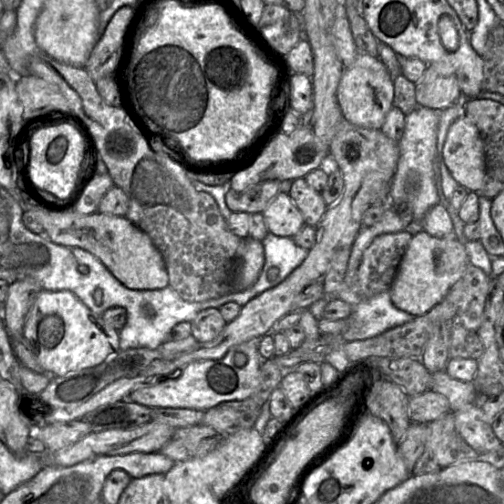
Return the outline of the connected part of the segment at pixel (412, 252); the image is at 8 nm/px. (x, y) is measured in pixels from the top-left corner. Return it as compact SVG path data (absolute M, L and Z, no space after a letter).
M414 230L389 289L393 305L414 316L422 316L439 304L470 265L465 246L454 236L437 238Z

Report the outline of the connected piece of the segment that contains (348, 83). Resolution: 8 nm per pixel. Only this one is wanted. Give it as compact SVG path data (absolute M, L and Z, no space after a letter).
M358 53L349 67L344 69L337 88L338 103L343 117L350 123L370 129L381 129L387 113L393 107L394 81L380 59L366 53Z

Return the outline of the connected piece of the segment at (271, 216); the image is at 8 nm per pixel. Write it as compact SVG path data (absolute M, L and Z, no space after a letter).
M279 192L262 215L268 232L277 236L292 238L305 226L303 215L285 192Z

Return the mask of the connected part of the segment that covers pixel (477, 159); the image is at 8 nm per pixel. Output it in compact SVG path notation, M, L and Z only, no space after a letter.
M465 115L449 127L443 147L443 159L452 177L469 192L479 192L484 185L485 151L478 128Z

